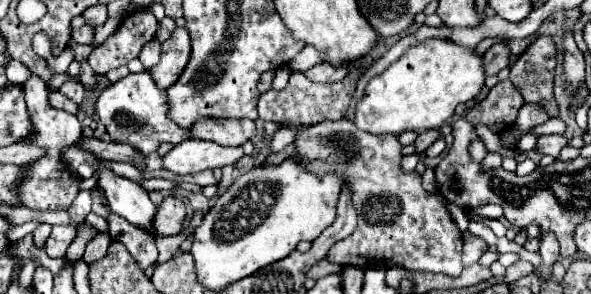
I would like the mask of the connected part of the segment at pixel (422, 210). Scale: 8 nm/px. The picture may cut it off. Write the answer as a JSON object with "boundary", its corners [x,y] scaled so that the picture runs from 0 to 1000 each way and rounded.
{"boundary":[[[575,405],[575,412],[545,412],[545,418],[535,418],[535,425],[484,425],[484,439],[494,439],[501,446],[501,473],[497,473],[497,493],[501,493],[501,541],[508,548],[508,561],[514,575],[521,575],[525,588],[535,588],[538,602],[545,595],[555,595],[555,588],[569,588],[572,602],[579,602],[582,629],[589,643],[596,643],[596,690],[602,697],[602,724],[606,724],[606,772],[602,786],[572,820],[569,833],[562,833],[562,847],[555,854],[552,881],[562,888],[562,895],[575,895],[575,901],[599,901],[599,908],[609,908],[609,915],[660,915],[660,908],[684,908],[684,915],[694,915],[694,922],[731,922],[731,929],[755,929],[755,935],[765,935],[765,942],[775,942],[782,929],[782,895],[778,895],[778,861],[782,861],[782,793],[778,779],[772,779],[772,759],[761,731],[761,711],[758,711],[758,684],[745,663],[745,656],[724,656],[717,636],[714,636],[714,609],[704,582],[697,588],[687,588],[677,554],[680,554],[680,493],[673,480],[673,466],[667,459],[629,459],[629,452],[619,452],[619,446],[609,446],[596,412],[589,405]]]}

